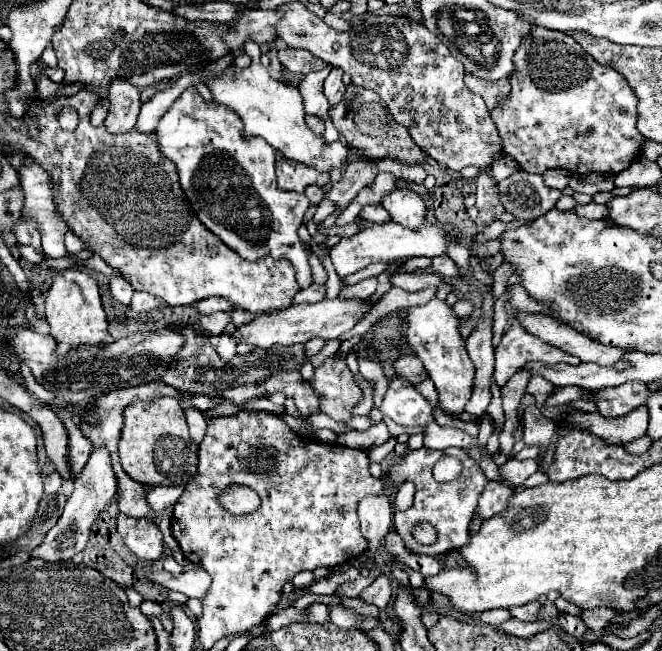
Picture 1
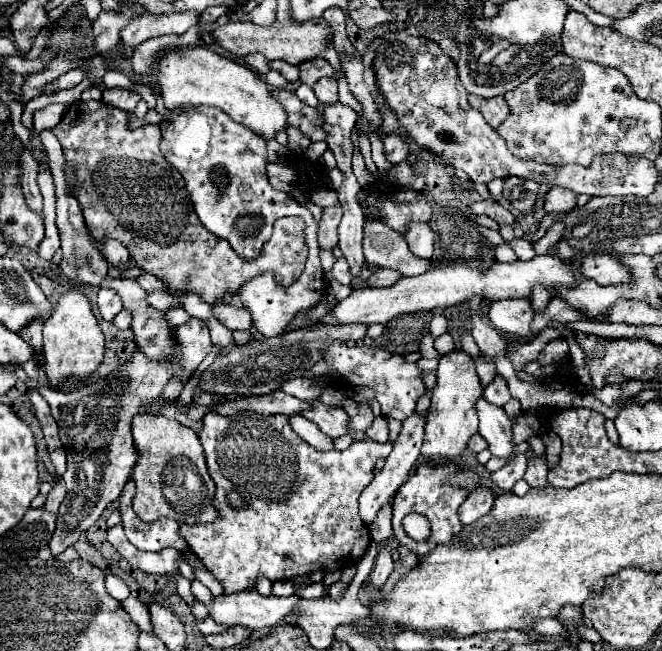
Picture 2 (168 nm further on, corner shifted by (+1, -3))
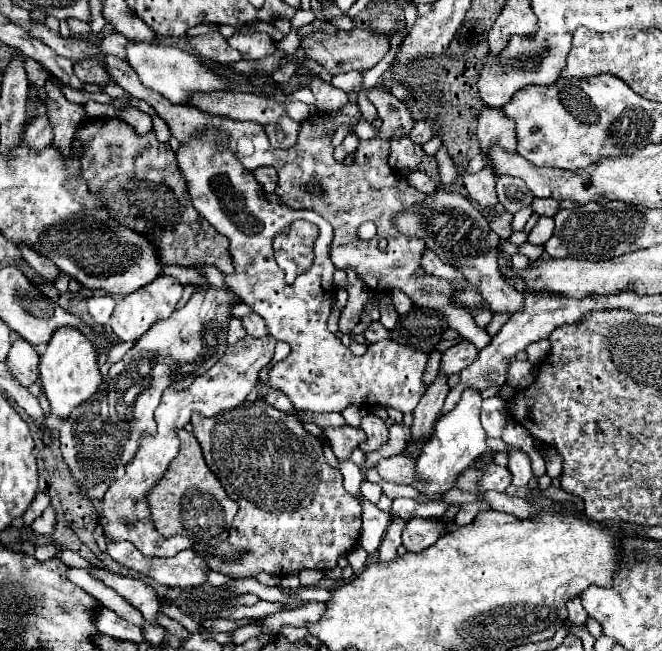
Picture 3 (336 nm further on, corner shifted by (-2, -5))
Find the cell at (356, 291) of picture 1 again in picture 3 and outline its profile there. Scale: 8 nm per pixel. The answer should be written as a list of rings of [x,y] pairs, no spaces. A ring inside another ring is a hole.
[[[436,191],[426,197],[424,203],[408,213],[396,217],[396,227],[406,235],[416,235],[426,241],[426,247],[436,251],[436,255],[456,267],[470,283],[480,285],[482,297],[492,313],[516,315],[524,311],[524,295],[504,283],[498,271],[498,235],[490,229],[486,217],[462,195]]]

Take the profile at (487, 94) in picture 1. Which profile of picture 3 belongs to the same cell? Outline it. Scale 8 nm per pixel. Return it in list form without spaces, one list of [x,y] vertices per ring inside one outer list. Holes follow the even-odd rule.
[[[484,107],[478,115],[478,141],[480,149],[488,149],[492,143],[500,143],[508,151],[516,151],[514,119],[504,115],[502,109]]]

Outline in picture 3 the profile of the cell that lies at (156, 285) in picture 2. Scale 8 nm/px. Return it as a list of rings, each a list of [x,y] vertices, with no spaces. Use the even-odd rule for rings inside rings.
[[[158,277],[156,281],[148,283],[146,287],[140,287],[138,291],[122,297],[122,301],[116,303],[114,315],[110,319],[110,327],[122,341],[136,341],[158,319],[166,319],[176,309],[176,303],[178,303],[180,297],[182,297],[182,285],[180,285],[178,279],[174,279],[174,277]]]

